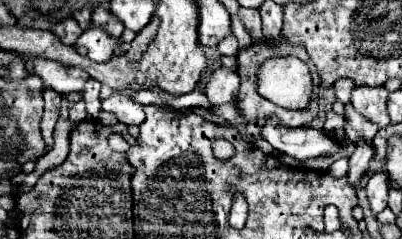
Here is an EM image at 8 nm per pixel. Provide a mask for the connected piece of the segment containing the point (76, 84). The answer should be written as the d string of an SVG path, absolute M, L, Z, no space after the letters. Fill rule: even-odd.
M24 58L30 74L38 74L44 80L44 86L52 86L56 92L84 92L84 84L90 76L80 68L66 68L60 62L42 60L42 58Z

